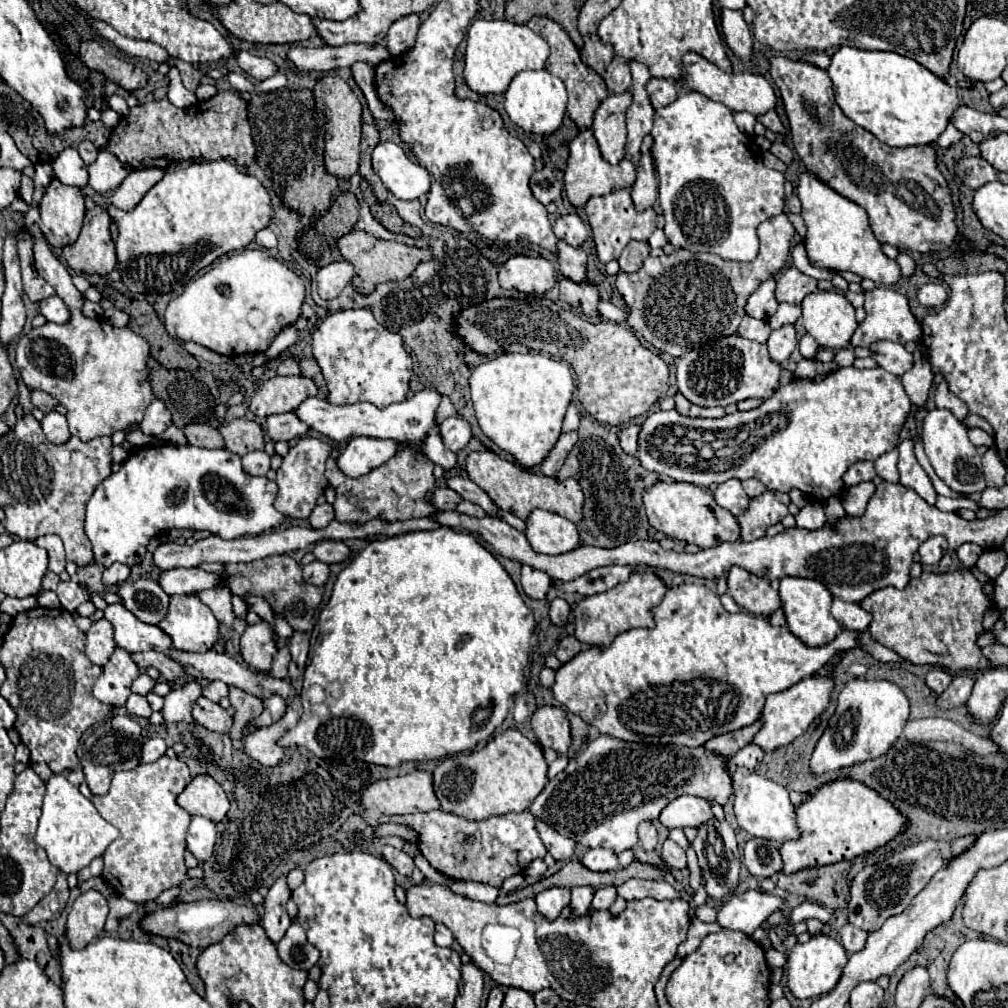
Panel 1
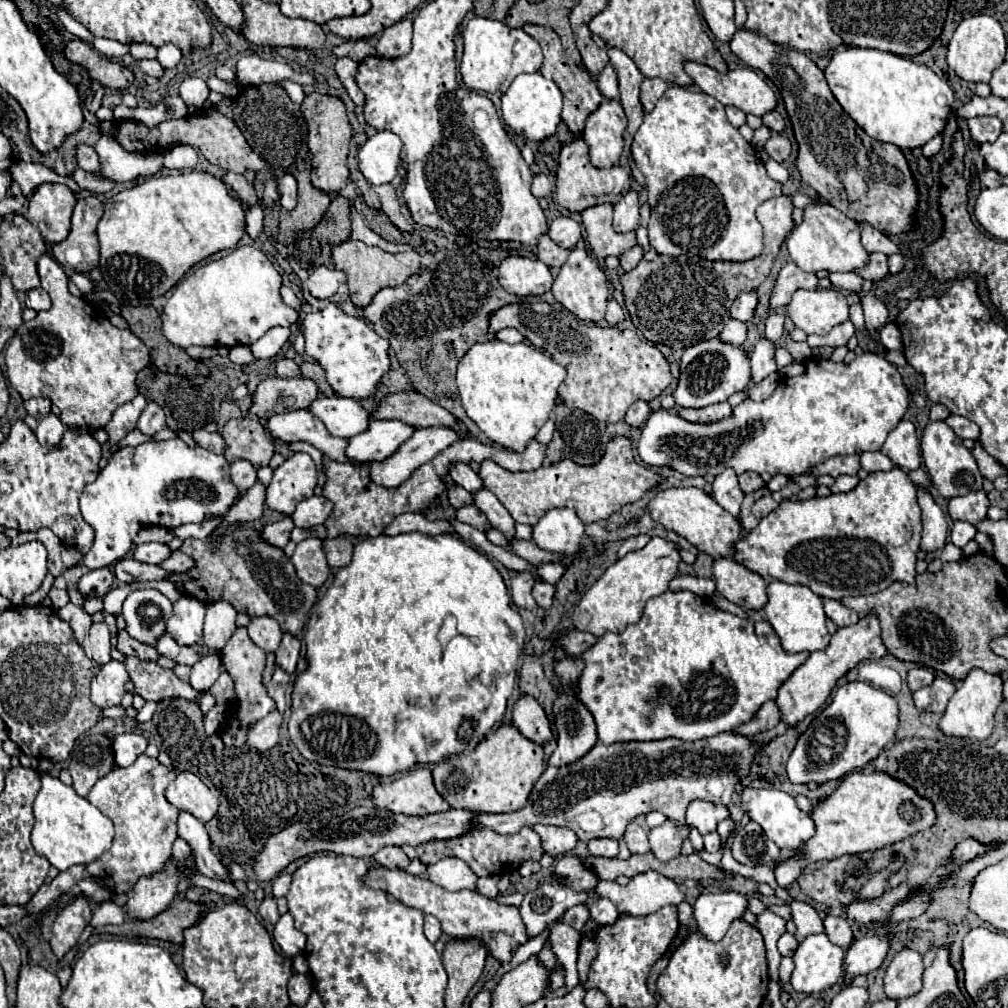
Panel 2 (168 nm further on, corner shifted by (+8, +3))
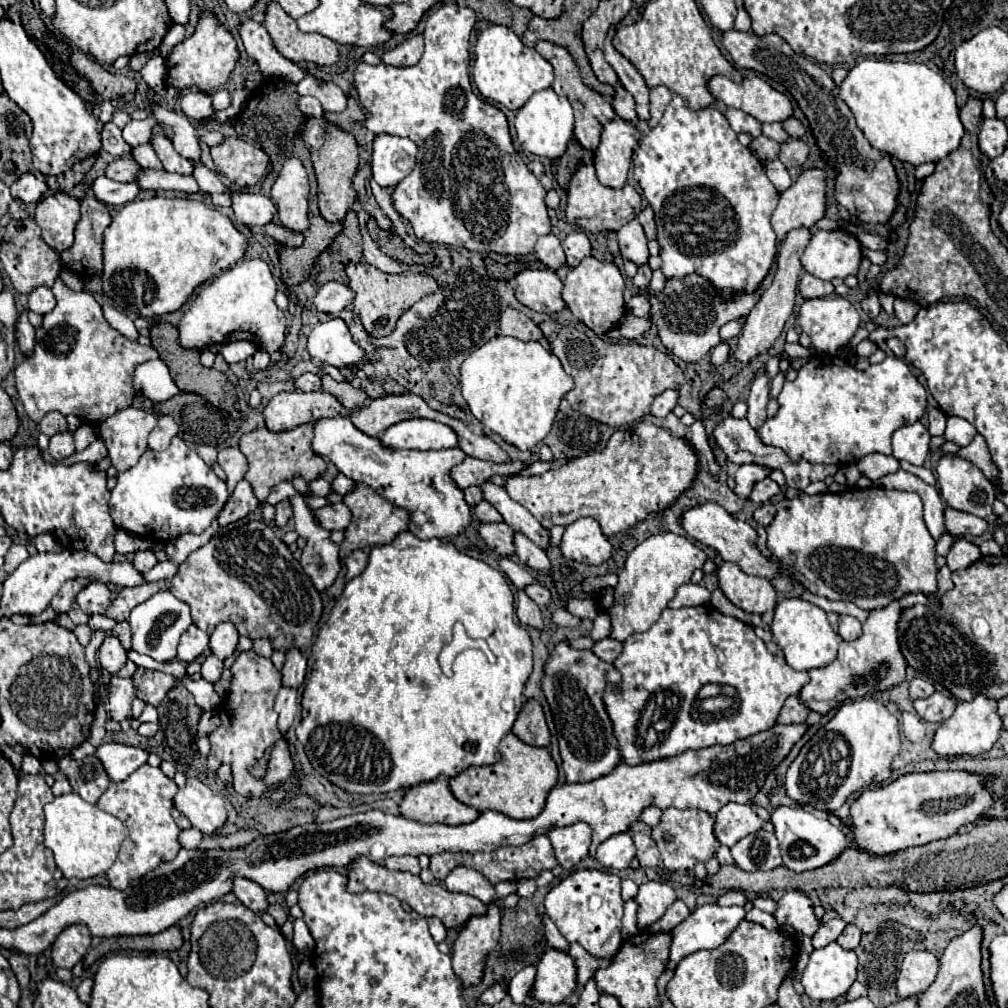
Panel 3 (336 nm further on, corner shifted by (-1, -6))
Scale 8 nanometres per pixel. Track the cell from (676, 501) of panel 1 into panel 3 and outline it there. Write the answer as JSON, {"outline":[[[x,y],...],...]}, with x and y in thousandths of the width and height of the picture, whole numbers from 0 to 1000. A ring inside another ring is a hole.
{"outline":[[[703,497],[703,499],[691,501],[691,503],[680,505],[678,511],[676,511],[676,523],[682,527],[682,531],[686,535],[705,543],[717,557],[731,559],[737,568],[753,570],[753,572],[759,572],[759,574],[765,574],[769,568],[781,570],[781,566],[777,564],[777,561],[773,557],[763,557],[753,549],[753,545],[751,545],[751,527],[743,519],[723,511],[713,499]]]}

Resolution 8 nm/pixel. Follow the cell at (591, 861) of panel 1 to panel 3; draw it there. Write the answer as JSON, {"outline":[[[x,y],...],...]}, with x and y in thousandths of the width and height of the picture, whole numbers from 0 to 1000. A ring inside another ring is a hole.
{"outline":[[[624,826],[604,830],[592,840],[592,854],[604,862],[622,862],[630,850],[630,838]]]}

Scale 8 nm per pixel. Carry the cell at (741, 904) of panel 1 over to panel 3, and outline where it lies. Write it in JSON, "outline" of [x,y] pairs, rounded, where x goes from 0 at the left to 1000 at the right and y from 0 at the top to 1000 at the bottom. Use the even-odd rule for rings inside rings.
{"outline":[[[695,898],[691,900],[684,910],[682,914],[674,916],[666,926],[668,926],[668,936],[666,936],[666,947],[664,947],[664,957],[662,961],[670,961],[672,955],[693,943],[693,941],[711,941],[713,938],[717,938],[725,926],[731,922],[731,918],[739,912],[739,902],[737,900],[715,900],[715,898]]]}

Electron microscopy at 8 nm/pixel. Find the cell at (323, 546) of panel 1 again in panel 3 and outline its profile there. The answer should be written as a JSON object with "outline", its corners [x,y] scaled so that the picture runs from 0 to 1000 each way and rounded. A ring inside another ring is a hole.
{"outline":[[[354,545],[354,547],[350,547],[348,551],[344,551],[340,555],[340,561],[344,564],[342,566],[342,576],[348,576],[350,572],[354,572],[362,564],[362,561],[364,561],[364,549],[358,547],[358,545]]]}

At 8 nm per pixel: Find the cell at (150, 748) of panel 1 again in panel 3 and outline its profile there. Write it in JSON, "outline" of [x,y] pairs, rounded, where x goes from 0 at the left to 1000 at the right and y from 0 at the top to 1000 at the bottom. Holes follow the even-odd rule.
{"outline":[[[102,737],[96,741],[94,749],[100,753],[110,775],[124,775],[132,765],[144,759],[148,751],[144,743],[120,737]]]}

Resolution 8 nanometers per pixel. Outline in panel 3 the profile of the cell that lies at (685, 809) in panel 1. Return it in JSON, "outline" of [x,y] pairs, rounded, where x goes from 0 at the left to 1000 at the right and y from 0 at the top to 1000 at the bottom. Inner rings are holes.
{"outline":[[[721,797],[709,807],[709,830],[715,838],[727,840],[733,832],[753,824],[757,813],[751,811],[745,799]]]}

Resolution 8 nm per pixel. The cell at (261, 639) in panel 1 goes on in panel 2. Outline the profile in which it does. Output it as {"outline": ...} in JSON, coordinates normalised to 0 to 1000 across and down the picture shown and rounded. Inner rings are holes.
{"outline":[[[236,623],[230,629],[230,633],[224,637],[218,651],[220,651],[220,659],[222,659],[224,667],[232,675],[232,687],[234,687],[234,696],[228,700],[224,720],[222,720],[222,724],[218,724],[218,732],[222,734],[222,738],[226,742],[238,742],[238,740],[244,738],[246,720],[260,714],[266,706],[272,704],[272,694],[266,690],[266,687],[260,679],[260,667],[262,667],[262,661],[264,661],[264,647],[248,635],[244,623]]]}

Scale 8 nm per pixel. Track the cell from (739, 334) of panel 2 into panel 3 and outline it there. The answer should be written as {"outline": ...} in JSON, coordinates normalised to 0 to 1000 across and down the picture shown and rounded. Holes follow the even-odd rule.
{"outline":[[[719,338],[719,340],[713,340],[713,342],[705,348],[705,360],[707,360],[709,364],[717,362],[717,360],[723,356],[723,350],[725,350],[723,340],[721,340],[721,338]]]}

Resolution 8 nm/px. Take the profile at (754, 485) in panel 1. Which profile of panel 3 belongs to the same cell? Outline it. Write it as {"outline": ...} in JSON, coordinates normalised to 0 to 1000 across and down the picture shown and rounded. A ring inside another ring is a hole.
{"outline":[[[759,473],[757,477],[753,477],[753,479],[747,483],[743,495],[745,495],[749,501],[757,501],[757,499],[761,499],[765,493],[769,493],[773,487],[775,487],[775,483],[773,483],[769,477],[765,477],[763,473]]]}

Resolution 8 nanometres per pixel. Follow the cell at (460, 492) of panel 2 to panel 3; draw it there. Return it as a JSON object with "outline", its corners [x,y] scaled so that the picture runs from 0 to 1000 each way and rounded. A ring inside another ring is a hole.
{"outline":[[[475,497],[473,501],[467,503],[469,505],[469,511],[477,517],[477,519],[487,519],[487,517],[499,517],[497,509],[483,497]]]}

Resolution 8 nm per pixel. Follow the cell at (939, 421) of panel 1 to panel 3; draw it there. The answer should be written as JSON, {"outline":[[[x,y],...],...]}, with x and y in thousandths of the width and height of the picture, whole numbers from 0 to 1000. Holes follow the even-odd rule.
{"outline":[[[936,451],[930,461],[930,479],[941,503],[969,513],[983,511],[987,483],[963,457],[951,451]]]}

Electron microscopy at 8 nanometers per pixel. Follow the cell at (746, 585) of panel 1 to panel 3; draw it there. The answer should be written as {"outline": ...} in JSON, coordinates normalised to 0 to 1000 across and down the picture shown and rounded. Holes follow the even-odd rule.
{"outline":[[[717,559],[711,566],[713,584],[733,604],[757,610],[771,600],[771,586],[763,574],[737,568],[729,559]]]}

